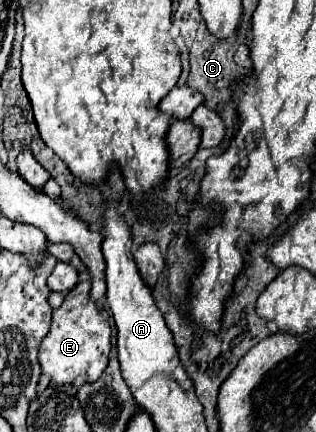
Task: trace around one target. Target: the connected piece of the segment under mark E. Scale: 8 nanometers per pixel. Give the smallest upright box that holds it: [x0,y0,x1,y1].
[39,282,109,384]

